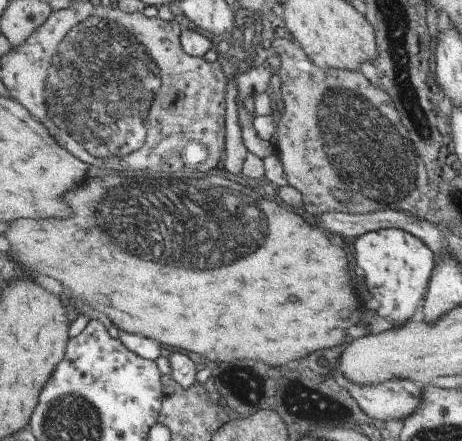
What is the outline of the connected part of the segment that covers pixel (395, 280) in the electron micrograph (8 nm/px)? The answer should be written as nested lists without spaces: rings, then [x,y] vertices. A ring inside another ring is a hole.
[[[384,228],[373,232],[366,232],[358,236],[354,241],[354,253],[356,253],[356,265],[364,273],[366,285],[374,299],[378,301],[378,316],[393,323],[394,326],[401,326],[406,322],[414,320],[413,315],[420,300],[426,295],[426,287],[431,280],[430,274],[434,269],[434,252],[414,234],[398,228]]]

